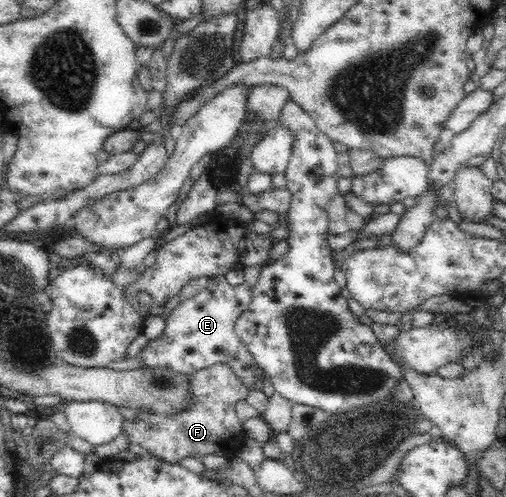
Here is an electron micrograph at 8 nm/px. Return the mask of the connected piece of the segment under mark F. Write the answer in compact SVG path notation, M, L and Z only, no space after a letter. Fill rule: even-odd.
M223 364L211 365L207 369L195 371L190 375L191 403L183 405L175 413L151 413L146 409L135 411L132 420L123 419L121 432L129 443L141 446L155 458L169 463L180 464L187 457L203 460L206 455L224 455L233 459L243 440L242 421L237 418L235 404L245 399L249 390Z

